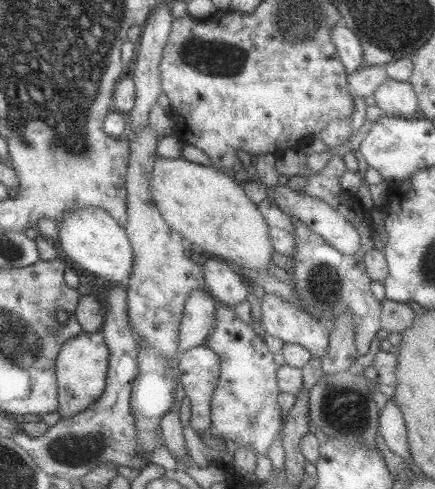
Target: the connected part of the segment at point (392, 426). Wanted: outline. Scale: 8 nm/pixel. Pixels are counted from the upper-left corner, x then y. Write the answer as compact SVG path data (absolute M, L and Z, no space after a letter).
M388 399L379 416L379 432L394 455L412 460L404 414L393 399Z

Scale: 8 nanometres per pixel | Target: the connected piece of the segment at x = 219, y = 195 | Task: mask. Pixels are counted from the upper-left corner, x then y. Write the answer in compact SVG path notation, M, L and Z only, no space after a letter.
M181 156L176 159L157 157L149 184L152 201L165 222L191 244L201 247L205 255L218 257L232 264L236 269L241 266L241 268L246 267L258 271L274 265L273 253L275 251L269 238L266 219L257 205L246 196L243 186L235 178L221 173L212 166L188 162Z

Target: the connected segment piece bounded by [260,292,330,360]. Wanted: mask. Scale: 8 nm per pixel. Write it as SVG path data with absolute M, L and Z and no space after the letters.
M264 293L262 298L262 318L261 326L270 336L282 339L284 342L300 344L310 351L312 357L318 357L322 360L322 355L328 351L330 342L330 329L322 322L316 320L312 315L293 306L290 302L282 300L276 294Z

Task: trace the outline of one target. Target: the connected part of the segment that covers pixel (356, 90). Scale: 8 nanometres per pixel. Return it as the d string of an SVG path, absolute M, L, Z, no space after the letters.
M362 66L352 73L347 73L348 90L356 98L373 96L378 86L388 81L386 68L383 66Z

